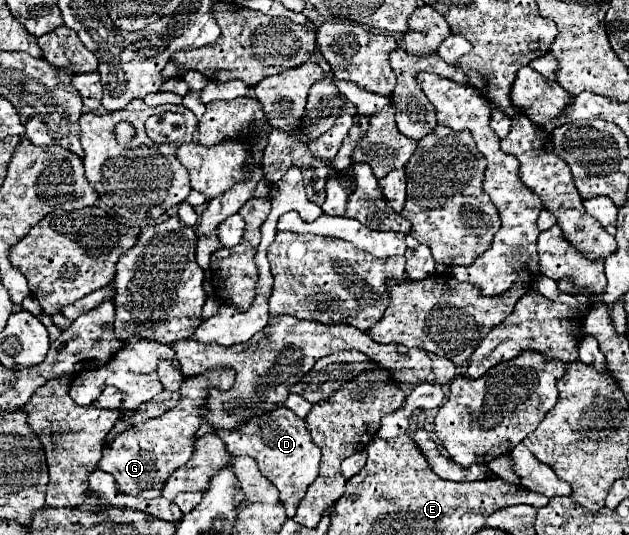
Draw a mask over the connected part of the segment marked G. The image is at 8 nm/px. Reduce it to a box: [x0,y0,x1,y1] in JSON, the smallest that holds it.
[97,367,235,499]

